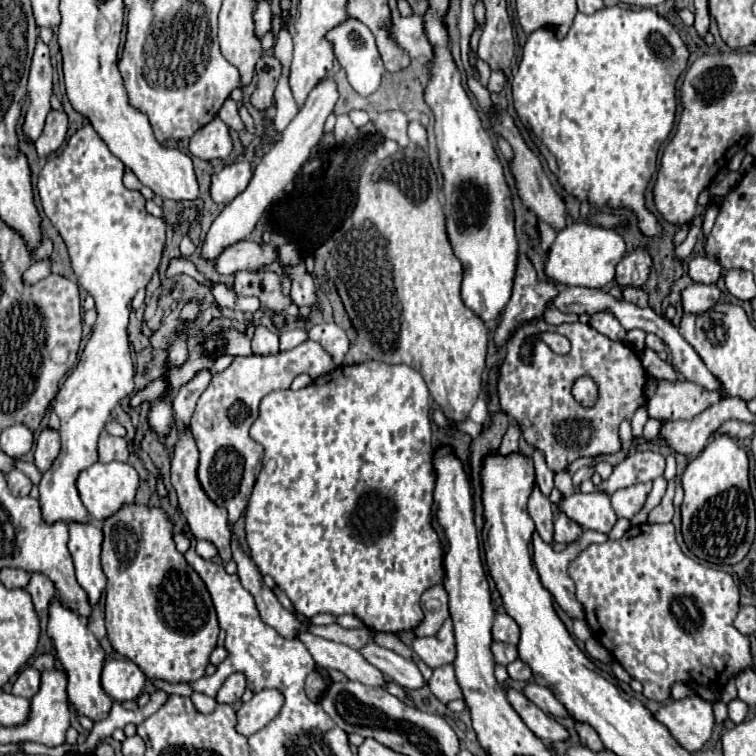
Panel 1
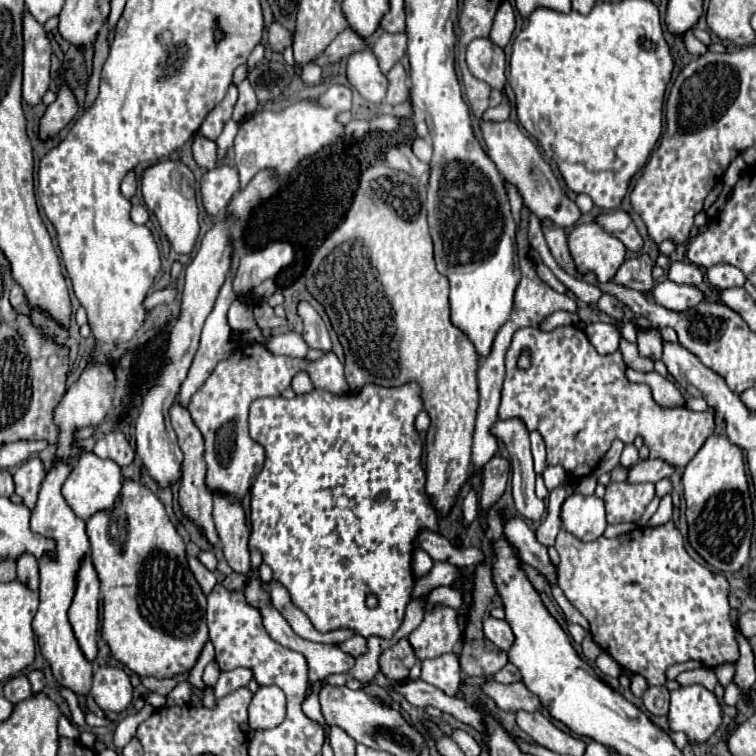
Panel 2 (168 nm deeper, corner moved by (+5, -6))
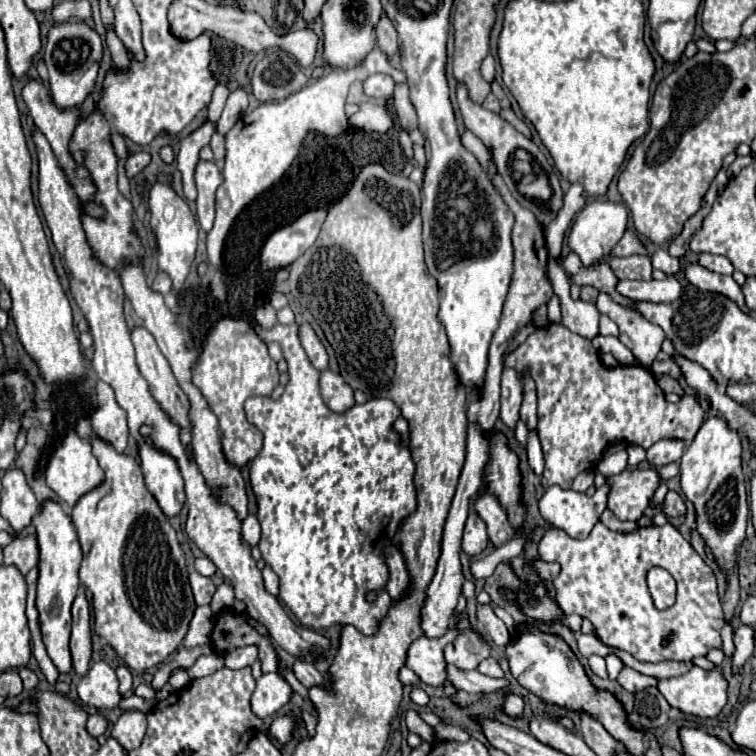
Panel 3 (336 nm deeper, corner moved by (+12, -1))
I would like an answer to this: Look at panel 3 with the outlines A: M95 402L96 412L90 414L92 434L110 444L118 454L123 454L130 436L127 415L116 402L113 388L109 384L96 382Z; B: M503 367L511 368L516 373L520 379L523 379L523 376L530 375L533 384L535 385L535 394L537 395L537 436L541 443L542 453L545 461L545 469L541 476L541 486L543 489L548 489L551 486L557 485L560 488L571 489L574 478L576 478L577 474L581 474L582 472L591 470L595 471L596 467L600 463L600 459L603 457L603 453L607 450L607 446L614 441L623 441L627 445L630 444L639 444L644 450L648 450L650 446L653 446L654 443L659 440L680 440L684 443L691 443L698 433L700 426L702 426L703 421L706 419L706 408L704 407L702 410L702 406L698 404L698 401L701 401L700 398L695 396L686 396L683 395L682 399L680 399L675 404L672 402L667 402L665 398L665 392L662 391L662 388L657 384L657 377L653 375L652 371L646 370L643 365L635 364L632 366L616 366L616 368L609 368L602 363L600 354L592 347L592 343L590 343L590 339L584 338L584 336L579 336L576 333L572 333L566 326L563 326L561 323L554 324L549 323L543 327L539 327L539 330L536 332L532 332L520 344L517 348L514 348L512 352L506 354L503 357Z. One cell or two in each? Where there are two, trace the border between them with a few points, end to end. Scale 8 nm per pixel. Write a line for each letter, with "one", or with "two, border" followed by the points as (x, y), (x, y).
A: one
B: one

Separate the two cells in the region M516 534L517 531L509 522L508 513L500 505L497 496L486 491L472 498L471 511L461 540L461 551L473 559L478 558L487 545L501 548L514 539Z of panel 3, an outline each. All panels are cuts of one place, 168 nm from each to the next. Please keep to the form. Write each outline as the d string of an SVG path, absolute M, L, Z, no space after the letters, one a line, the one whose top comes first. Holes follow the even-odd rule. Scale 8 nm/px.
M487 491L482 495L477 494L472 498L471 509L484 520L493 547L501 548L515 538L517 531L509 522L508 513L500 505L496 495Z
M471 509L468 519L466 519L465 522L464 533L461 540L461 551L474 559L478 558L478 555L481 554L489 544L487 526L484 520L476 514L474 509Z

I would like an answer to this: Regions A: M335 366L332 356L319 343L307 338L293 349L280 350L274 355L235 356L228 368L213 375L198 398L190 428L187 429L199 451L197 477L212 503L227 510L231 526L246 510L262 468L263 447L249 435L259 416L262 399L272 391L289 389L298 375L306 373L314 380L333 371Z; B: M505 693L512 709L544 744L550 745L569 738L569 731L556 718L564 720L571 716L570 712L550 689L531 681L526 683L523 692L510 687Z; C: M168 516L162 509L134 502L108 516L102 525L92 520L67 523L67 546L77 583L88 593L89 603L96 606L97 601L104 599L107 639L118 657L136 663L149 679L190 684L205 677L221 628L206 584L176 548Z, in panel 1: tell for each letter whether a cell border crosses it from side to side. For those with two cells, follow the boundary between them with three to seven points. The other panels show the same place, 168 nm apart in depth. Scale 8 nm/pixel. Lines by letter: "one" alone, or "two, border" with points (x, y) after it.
A: one
B: two, border (523, 691), (539, 708), (555, 718)
C: two, border (101, 525), (100, 565), (106, 579), (103, 598)

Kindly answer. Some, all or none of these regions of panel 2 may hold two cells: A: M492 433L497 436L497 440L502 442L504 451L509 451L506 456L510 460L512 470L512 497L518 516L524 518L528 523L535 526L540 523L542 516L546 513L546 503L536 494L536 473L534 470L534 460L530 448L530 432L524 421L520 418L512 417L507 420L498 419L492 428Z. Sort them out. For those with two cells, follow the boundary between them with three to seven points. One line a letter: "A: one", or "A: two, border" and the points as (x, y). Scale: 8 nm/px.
A: one

